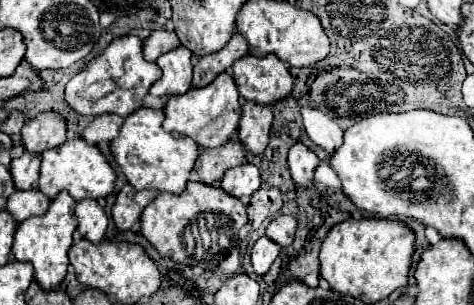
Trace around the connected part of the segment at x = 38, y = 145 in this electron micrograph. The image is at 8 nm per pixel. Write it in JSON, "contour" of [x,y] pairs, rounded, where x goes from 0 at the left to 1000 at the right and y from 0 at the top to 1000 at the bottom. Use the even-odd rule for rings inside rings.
{"contour":[[[84,367],[46,420],[51,485],[63,498],[93,498],[139,466],[139,393],[122,367]]]}

